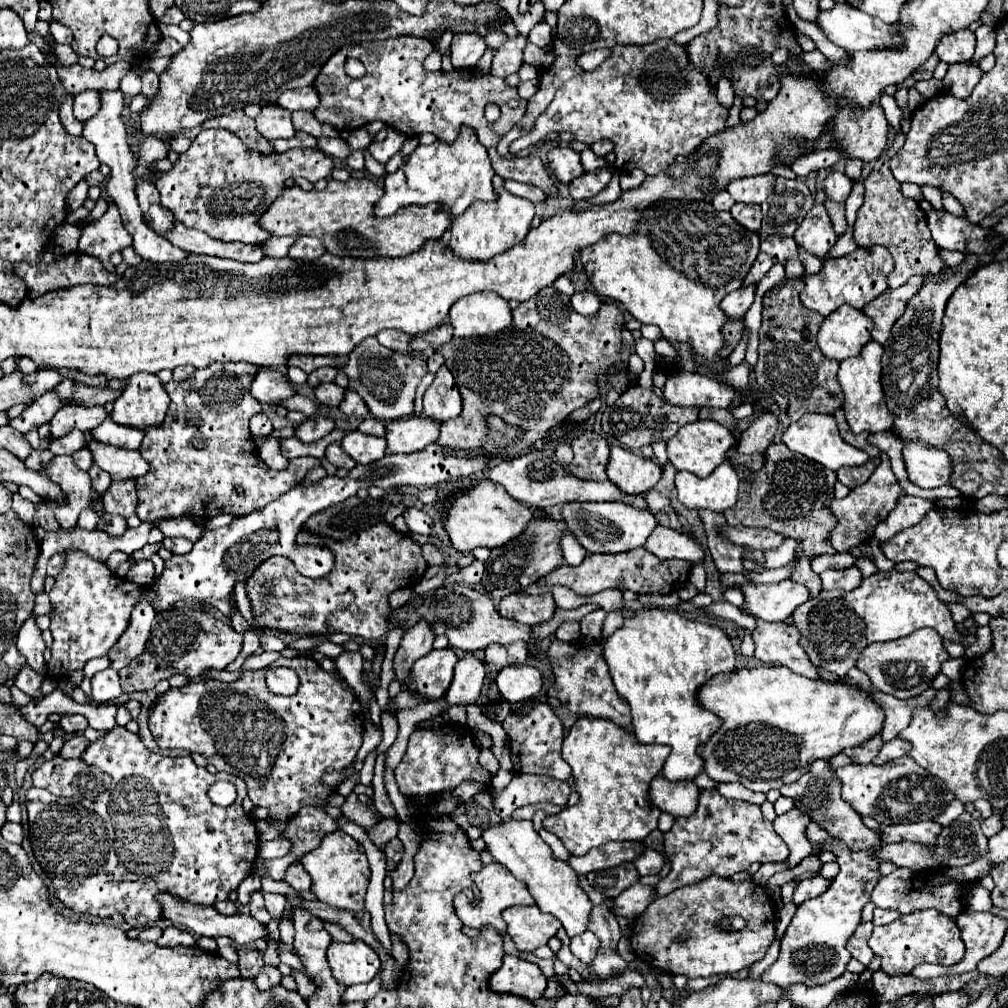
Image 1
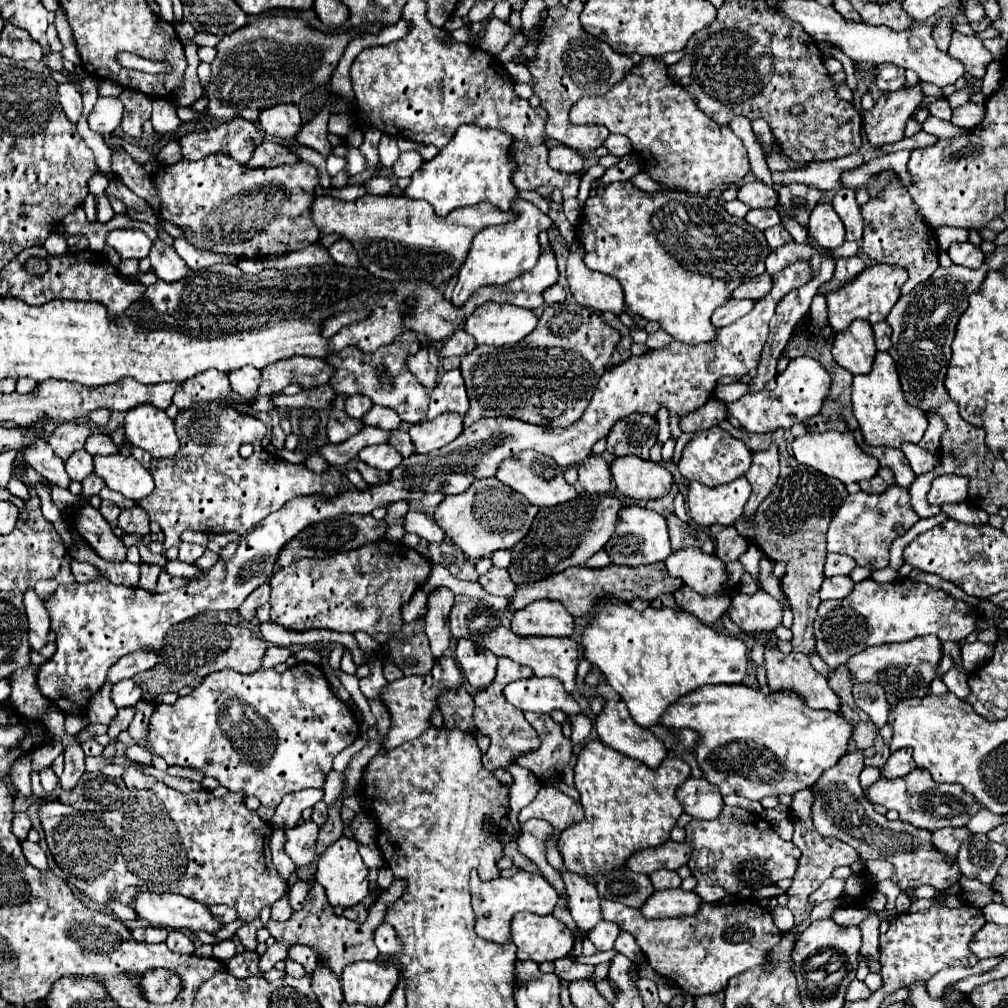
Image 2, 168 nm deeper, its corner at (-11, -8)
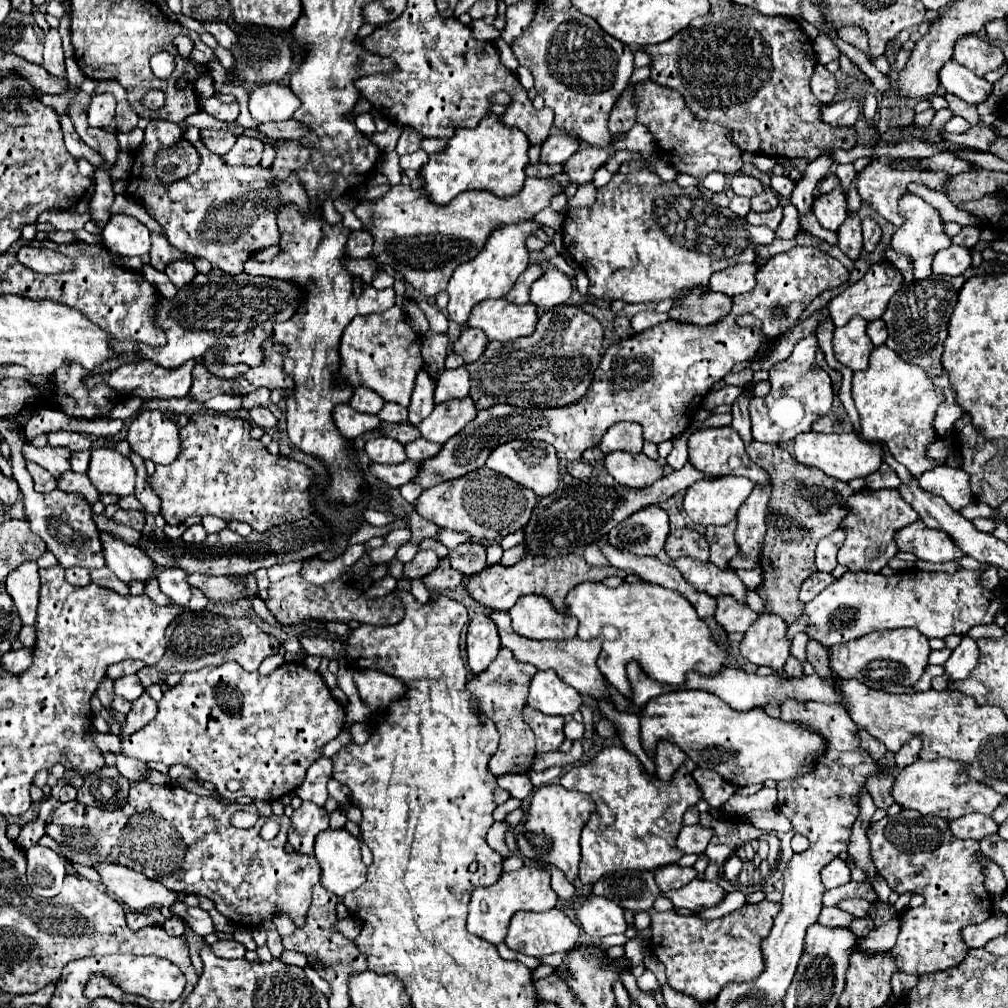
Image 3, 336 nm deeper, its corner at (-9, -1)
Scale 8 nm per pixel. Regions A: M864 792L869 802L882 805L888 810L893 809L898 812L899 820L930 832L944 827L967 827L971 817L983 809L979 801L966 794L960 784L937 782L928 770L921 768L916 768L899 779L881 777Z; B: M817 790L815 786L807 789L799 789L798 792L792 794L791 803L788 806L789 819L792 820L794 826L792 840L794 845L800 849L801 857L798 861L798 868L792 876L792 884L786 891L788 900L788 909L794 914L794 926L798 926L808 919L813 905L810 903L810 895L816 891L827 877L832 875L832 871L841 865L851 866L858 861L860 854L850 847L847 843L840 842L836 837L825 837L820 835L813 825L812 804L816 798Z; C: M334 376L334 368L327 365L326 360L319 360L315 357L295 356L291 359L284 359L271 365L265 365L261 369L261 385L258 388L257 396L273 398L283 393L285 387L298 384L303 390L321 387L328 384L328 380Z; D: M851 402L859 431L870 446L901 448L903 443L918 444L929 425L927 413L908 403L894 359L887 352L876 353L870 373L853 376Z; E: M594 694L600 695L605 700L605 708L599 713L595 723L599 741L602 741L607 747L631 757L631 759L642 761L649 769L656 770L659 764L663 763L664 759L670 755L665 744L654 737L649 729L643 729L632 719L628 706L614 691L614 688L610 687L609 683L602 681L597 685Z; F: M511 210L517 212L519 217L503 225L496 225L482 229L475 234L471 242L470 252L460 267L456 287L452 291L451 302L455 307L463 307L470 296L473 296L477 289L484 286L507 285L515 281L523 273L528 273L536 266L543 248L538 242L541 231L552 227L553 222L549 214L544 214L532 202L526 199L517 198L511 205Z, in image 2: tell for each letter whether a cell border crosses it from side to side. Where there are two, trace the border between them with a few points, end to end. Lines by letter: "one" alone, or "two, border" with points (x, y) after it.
A: one
B: one
C: one
D: one
E: one
F: one

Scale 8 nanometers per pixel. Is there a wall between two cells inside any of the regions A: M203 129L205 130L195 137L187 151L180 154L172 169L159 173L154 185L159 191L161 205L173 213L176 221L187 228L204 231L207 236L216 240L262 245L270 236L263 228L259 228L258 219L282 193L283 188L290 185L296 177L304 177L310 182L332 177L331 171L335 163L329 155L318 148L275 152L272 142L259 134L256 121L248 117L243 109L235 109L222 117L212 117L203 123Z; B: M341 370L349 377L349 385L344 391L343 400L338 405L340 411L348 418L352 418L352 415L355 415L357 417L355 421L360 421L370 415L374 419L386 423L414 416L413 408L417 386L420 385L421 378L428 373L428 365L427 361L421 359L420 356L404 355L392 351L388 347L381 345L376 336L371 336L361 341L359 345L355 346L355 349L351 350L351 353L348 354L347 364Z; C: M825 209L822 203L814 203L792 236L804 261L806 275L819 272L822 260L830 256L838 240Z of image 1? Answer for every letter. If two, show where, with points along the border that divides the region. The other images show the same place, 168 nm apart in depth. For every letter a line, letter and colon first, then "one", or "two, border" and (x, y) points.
A: two, border (205, 129), (208, 127), (226, 128), (252, 150), (266, 155), (274, 152)
B: two, border (348, 388), (358, 394), (368, 408), (369, 414)
C: two, border (798, 248), (801, 247), (821, 260)

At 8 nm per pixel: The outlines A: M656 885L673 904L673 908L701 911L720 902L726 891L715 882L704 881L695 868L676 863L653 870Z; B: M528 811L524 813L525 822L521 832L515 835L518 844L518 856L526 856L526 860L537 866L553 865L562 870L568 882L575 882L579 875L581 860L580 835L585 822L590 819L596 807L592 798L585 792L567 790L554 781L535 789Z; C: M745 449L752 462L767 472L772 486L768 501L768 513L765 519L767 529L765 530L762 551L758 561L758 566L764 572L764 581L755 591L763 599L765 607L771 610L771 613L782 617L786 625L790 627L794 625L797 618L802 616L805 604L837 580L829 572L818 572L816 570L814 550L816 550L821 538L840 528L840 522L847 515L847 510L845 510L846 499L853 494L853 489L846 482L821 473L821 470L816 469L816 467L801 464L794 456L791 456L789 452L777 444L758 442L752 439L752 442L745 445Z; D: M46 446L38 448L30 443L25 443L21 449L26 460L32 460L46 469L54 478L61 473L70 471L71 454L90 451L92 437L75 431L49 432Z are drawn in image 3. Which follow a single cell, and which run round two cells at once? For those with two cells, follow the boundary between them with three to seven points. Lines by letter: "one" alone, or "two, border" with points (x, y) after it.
A: two, border (699, 876), (680, 887), (669, 889), (664, 893)
B: one
C: two, border (815, 570), (803, 580), (799, 589), (798, 599), (804, 605)
D: two, border (48, 443), (63, 445), (72, 452)

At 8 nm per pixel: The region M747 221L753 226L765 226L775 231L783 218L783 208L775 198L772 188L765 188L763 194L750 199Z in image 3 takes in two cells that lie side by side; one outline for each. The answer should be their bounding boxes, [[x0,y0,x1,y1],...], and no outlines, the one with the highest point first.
[[750,188,779,213],[747,205,783,231]]

